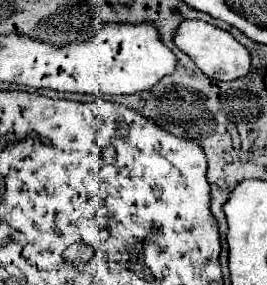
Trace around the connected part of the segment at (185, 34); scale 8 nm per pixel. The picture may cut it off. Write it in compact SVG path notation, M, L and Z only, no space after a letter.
M203 20L181 22L173 42L181 50L185 50L207 76L211 76L215 80L237 80L251 72L251 54L247 52L249 48L245 48L231 32L221 30L209 22L203 22Z

